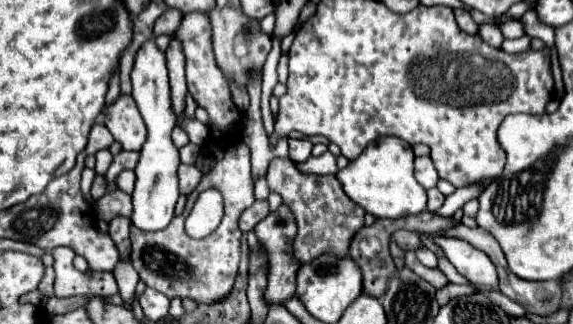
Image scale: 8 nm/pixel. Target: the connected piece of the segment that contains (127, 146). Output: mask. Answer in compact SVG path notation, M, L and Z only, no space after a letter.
M120 96L104 110L104 124L124 150L140 150L146 140L146 126L132 96Z

